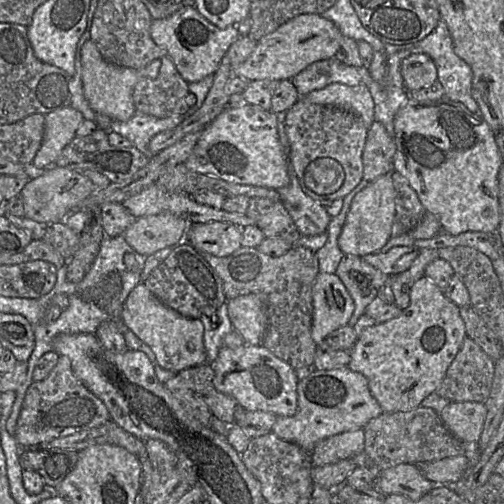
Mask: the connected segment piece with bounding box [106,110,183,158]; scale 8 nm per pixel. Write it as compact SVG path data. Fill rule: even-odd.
M136 110L136 113L129 121L118 122L111 120L110 129L106 132L117 133L127 138L136 149L151 158L155 155L149 153L150 140L160 133L176 128L182 121L183 116L159 119Z

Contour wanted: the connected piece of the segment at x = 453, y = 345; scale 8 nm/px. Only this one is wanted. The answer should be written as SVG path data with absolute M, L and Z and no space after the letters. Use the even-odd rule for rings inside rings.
M423 276L422 278L414 282L409 287L409 295L410 295L409 306L406 309L402 310L399 316L386 322L377 323L376 325L365 328L358 335L355 344L350 349L351 359L347 367L352 371L363 374L367 378L369 390L372 396L376 399L376 401L380 405L383 412L404 412L419 407L423 399L432 392L435 392L435 390L439 387L446 374L448 367L454 360L465 339L465 328L463 320L460 316L459 306L457 306L454 302L449 300L445 296L444 291L442 291L430 278Z

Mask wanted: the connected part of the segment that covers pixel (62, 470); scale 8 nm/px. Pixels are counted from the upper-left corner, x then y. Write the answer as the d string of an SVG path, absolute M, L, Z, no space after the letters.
M24 450L20 465L23 470L40 474L46 487L57 487L74 469L78 453L71 450Z

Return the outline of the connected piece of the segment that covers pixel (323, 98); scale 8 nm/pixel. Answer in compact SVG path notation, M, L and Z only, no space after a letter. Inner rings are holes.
M333 83L310 92L305 98L314 104L338 107L359 116L369 127L374 121L375 102L365 85L350 86Z

